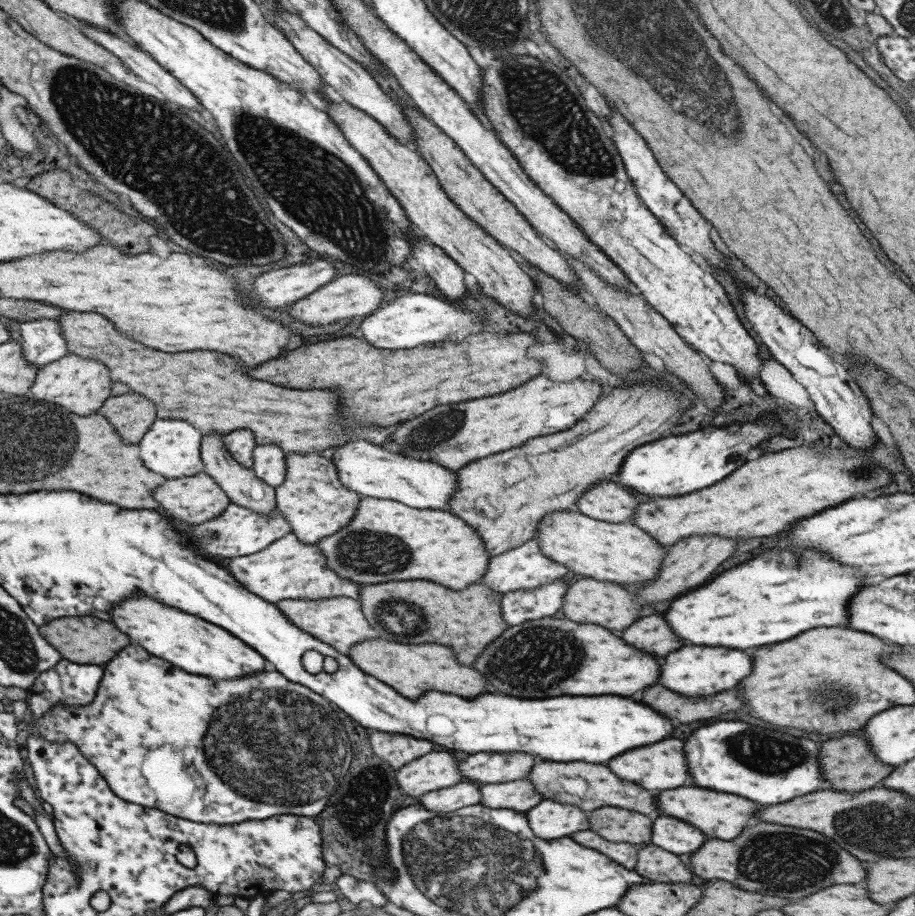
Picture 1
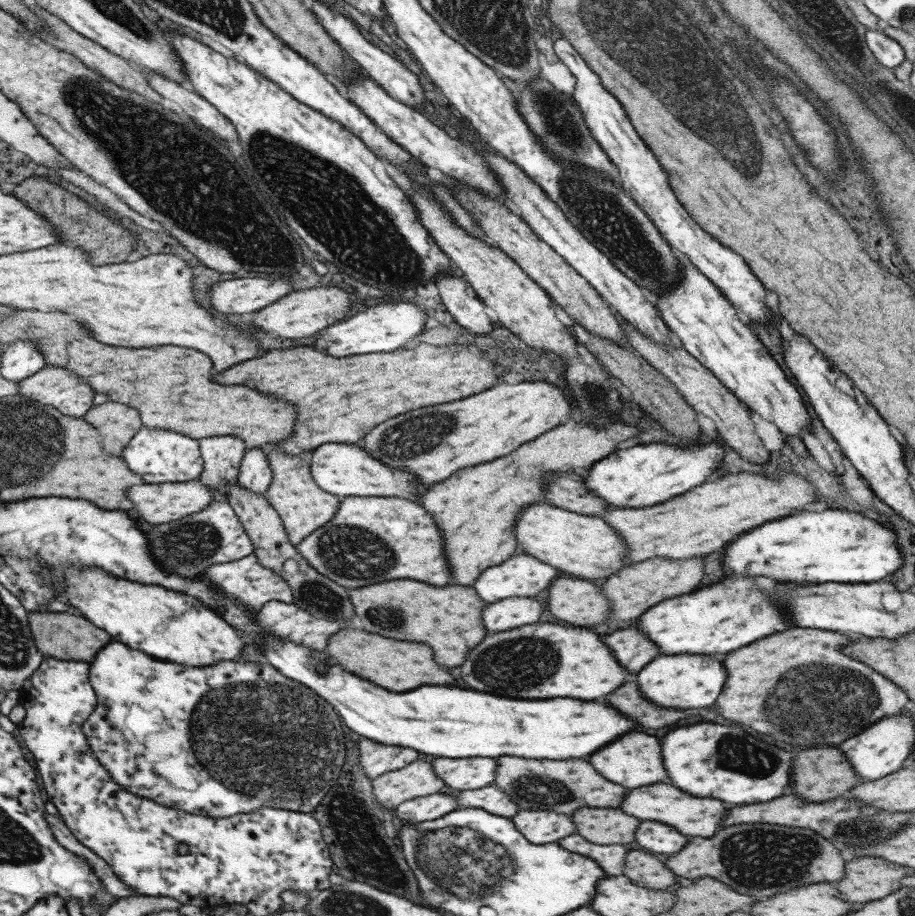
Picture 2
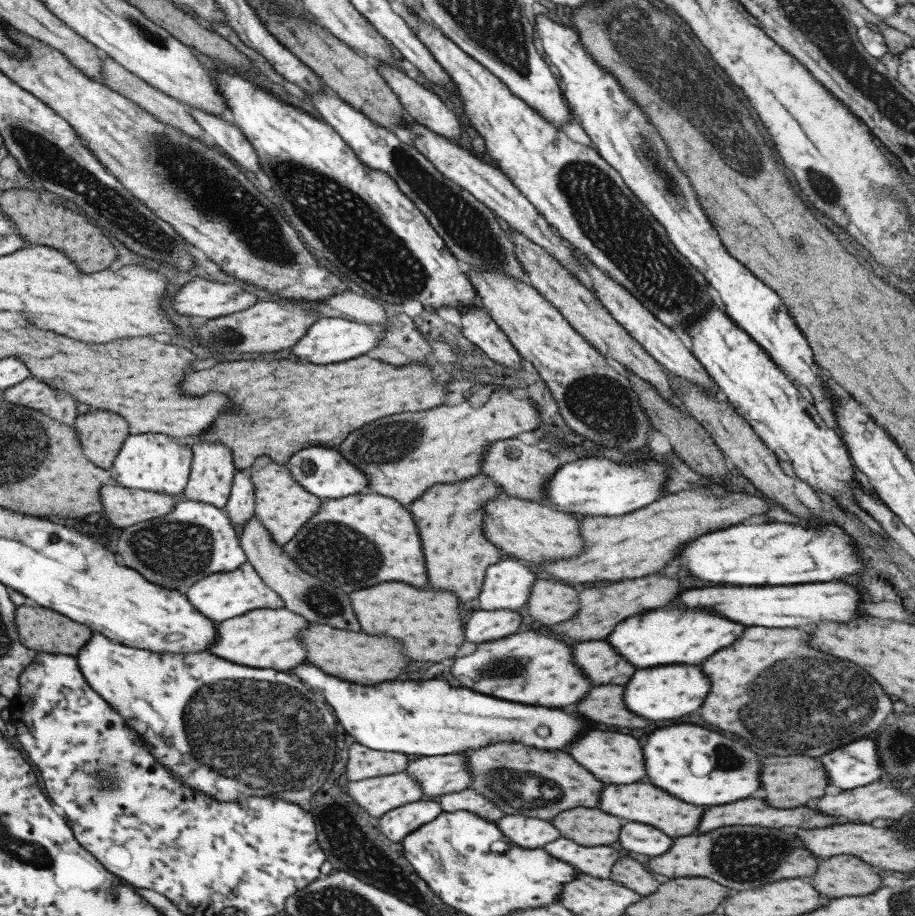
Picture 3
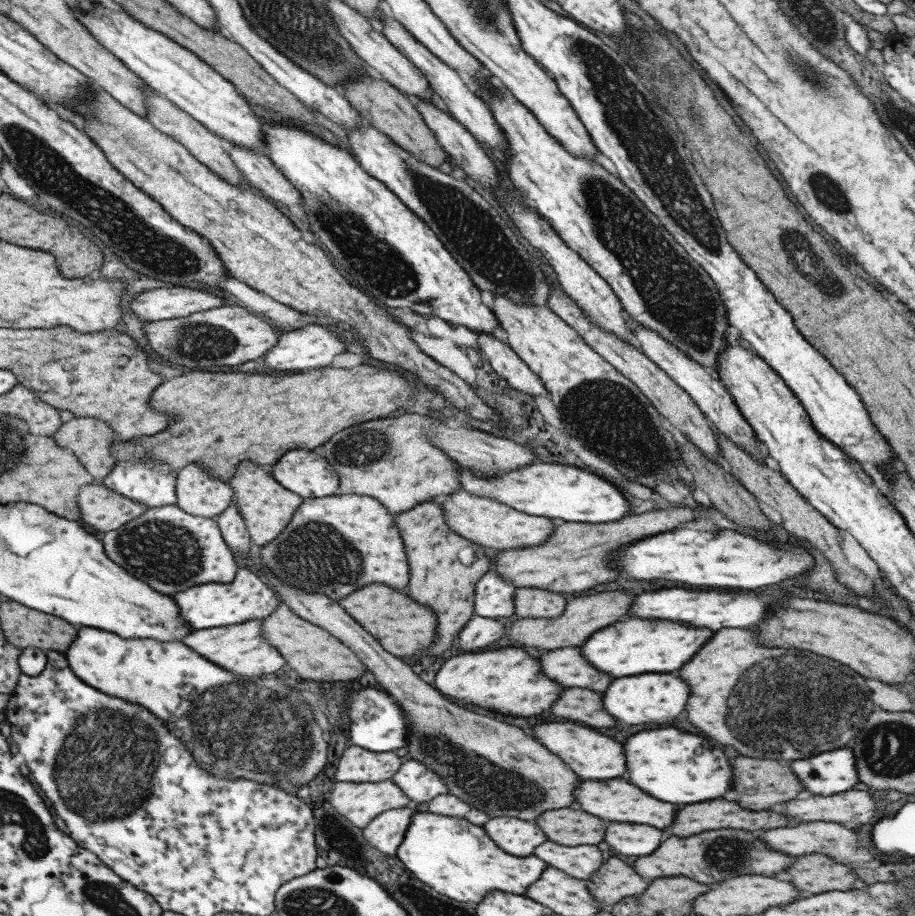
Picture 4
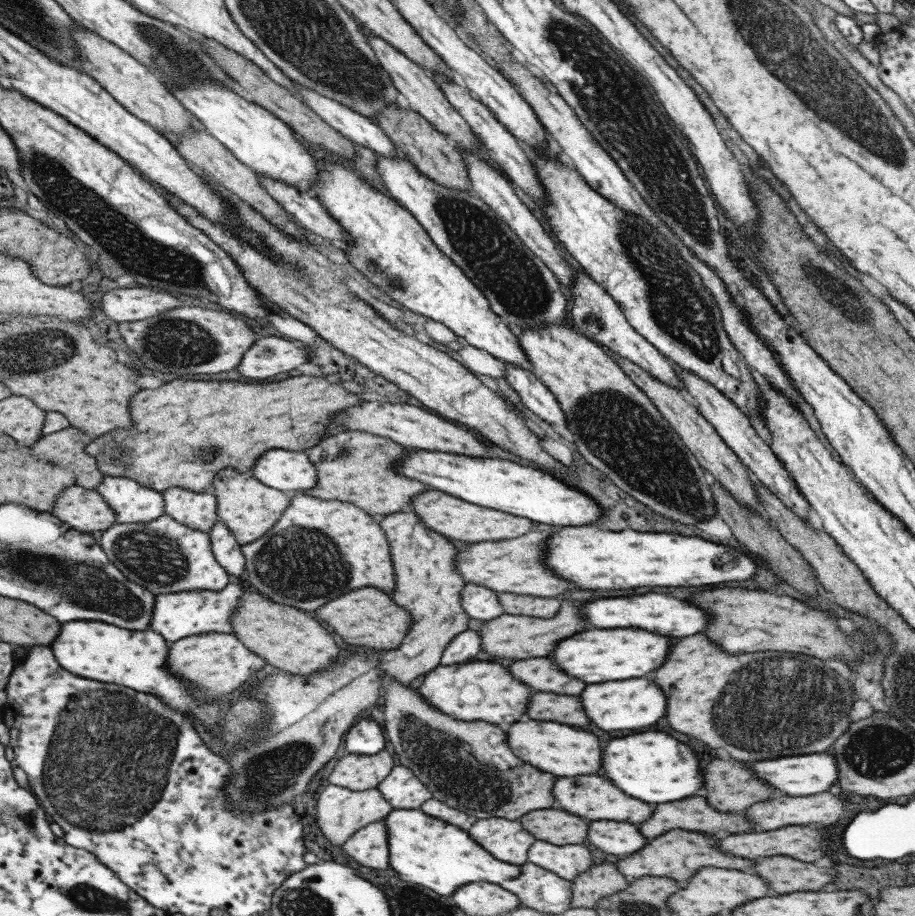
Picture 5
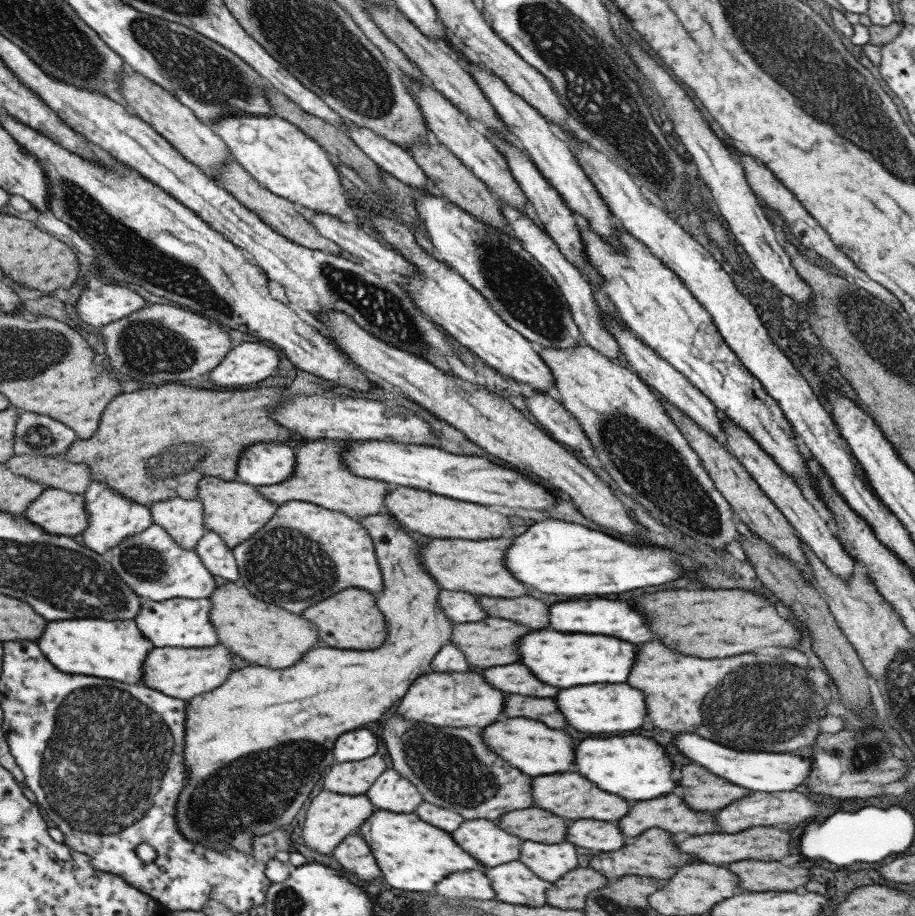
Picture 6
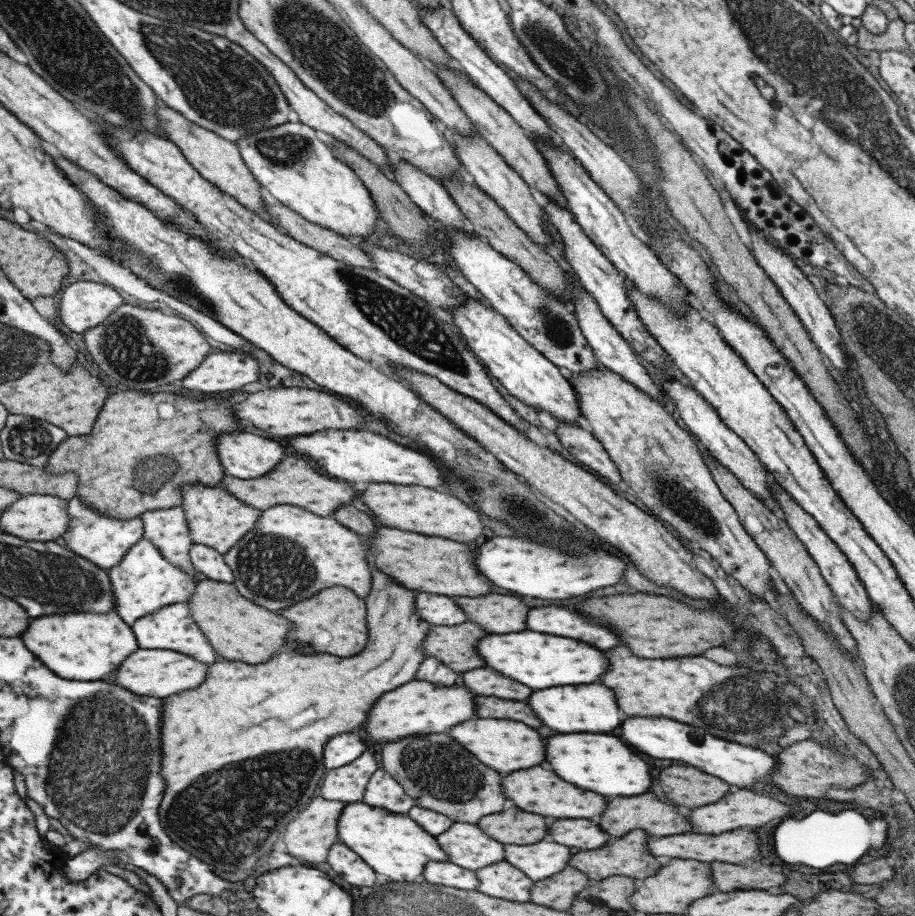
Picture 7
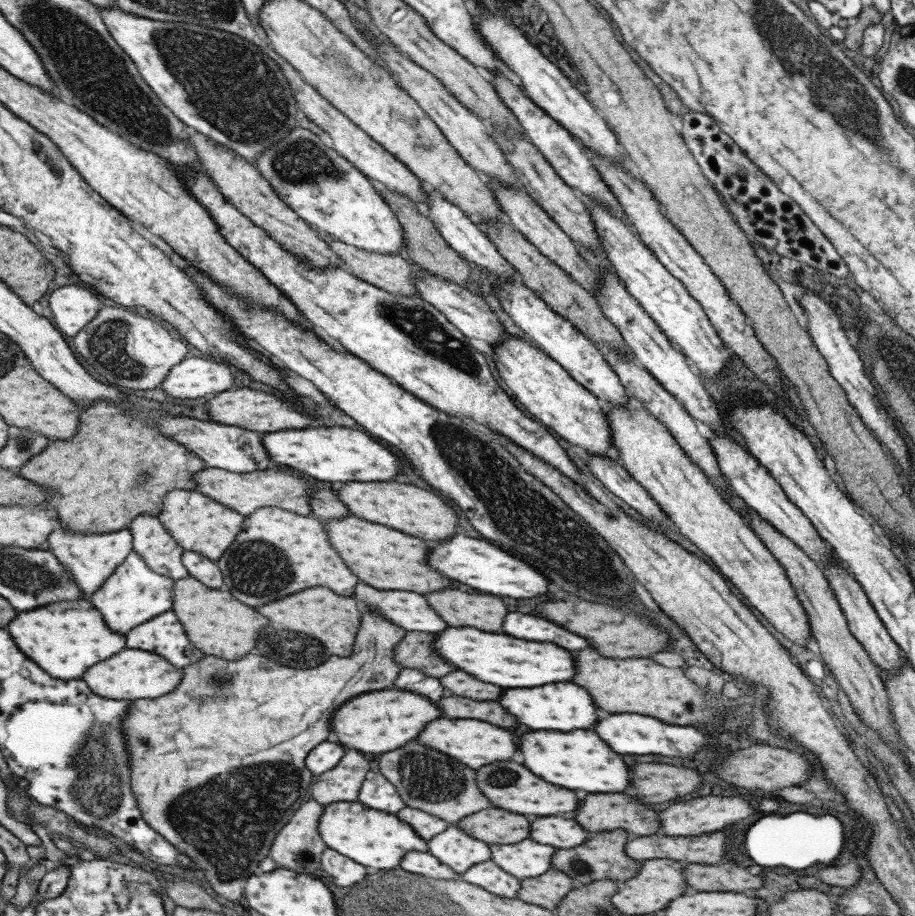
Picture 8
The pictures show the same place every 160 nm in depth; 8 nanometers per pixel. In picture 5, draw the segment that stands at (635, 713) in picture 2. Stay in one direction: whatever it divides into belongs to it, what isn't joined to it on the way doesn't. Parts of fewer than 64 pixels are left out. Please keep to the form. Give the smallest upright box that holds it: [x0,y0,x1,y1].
[525,694,589,726]

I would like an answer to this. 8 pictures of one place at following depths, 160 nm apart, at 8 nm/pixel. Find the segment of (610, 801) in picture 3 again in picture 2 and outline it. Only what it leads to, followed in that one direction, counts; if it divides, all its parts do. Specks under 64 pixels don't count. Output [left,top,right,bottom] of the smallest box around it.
[621,784,727,838]

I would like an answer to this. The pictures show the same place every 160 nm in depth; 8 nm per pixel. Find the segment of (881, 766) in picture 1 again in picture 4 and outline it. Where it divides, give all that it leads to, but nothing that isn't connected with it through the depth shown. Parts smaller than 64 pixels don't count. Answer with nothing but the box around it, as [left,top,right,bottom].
[733,755,804,810]

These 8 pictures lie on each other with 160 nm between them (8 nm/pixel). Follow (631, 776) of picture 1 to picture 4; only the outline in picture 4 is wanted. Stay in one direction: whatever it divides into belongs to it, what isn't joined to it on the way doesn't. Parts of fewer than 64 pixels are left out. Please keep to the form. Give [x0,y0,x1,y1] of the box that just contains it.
[533,722,625,780]

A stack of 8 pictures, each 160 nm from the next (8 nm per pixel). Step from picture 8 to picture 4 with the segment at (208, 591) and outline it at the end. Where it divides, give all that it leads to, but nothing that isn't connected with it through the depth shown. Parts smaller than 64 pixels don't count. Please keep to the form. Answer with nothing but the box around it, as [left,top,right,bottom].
[261,603,367,682]

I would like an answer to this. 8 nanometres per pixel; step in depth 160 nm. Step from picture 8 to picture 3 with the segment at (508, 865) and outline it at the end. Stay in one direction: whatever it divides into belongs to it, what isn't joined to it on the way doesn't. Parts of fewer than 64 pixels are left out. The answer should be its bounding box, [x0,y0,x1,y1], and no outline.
[542,838,617,879]

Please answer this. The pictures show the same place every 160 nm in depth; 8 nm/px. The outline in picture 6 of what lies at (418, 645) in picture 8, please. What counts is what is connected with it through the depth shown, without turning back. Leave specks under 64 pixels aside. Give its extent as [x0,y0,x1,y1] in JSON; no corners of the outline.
[449,616,531,670]

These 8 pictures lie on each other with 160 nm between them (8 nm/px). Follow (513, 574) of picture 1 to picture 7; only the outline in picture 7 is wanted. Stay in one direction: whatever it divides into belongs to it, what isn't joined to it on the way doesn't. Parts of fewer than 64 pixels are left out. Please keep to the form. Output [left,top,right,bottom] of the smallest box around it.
[414,592,466,626]

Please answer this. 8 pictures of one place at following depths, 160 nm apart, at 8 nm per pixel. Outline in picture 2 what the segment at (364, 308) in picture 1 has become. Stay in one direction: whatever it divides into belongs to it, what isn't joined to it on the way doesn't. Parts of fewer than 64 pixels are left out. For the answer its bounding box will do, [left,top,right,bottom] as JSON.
[247,287,351,340]

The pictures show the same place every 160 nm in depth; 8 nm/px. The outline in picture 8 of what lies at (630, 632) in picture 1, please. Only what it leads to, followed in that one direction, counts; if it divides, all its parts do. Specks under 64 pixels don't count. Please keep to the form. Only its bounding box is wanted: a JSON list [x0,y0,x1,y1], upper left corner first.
[439,672,503,700]

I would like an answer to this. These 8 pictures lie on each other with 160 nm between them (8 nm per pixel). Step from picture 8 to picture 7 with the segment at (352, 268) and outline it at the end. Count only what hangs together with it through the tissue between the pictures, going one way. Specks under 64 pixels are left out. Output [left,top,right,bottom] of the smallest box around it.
[264,202,373,269]

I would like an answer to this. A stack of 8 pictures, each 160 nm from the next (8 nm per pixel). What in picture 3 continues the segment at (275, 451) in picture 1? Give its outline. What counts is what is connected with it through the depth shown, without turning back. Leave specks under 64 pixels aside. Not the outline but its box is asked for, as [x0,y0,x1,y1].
[222,469,254,526]

